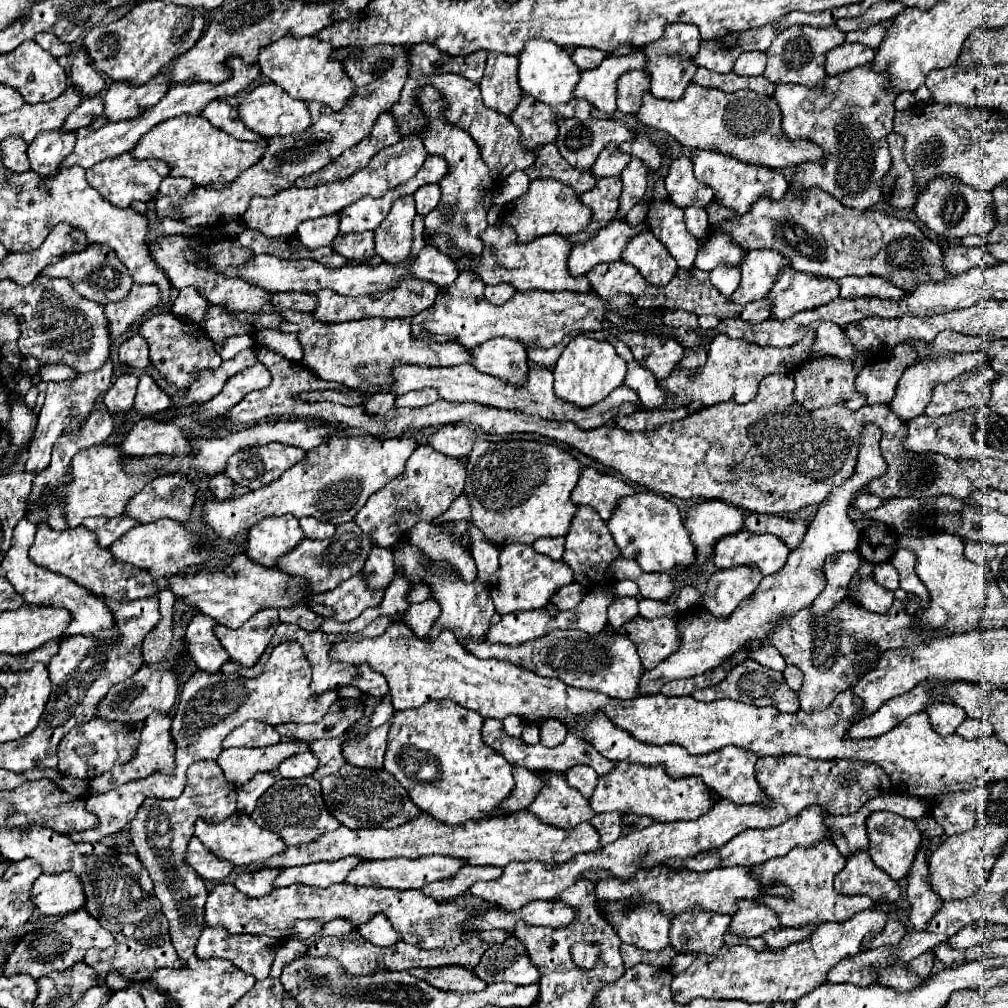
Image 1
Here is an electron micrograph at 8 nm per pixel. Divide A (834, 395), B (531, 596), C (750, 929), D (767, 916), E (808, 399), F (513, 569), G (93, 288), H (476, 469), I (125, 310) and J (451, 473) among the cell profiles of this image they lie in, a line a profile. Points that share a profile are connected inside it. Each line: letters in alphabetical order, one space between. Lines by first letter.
A E
B F
C D
G
H
I
J

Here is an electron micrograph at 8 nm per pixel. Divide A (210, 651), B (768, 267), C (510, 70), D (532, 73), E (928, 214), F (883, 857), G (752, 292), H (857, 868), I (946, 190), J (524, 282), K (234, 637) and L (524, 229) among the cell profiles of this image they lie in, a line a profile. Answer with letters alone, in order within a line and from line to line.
A
B G
C
D
E I
F
H
J
K
L

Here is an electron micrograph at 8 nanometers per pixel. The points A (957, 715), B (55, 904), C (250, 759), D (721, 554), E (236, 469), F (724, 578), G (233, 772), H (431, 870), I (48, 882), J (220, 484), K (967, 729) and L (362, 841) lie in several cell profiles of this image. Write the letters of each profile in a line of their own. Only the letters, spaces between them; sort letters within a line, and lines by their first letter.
A
B I
C G
D
E
F
H
J
K
L

